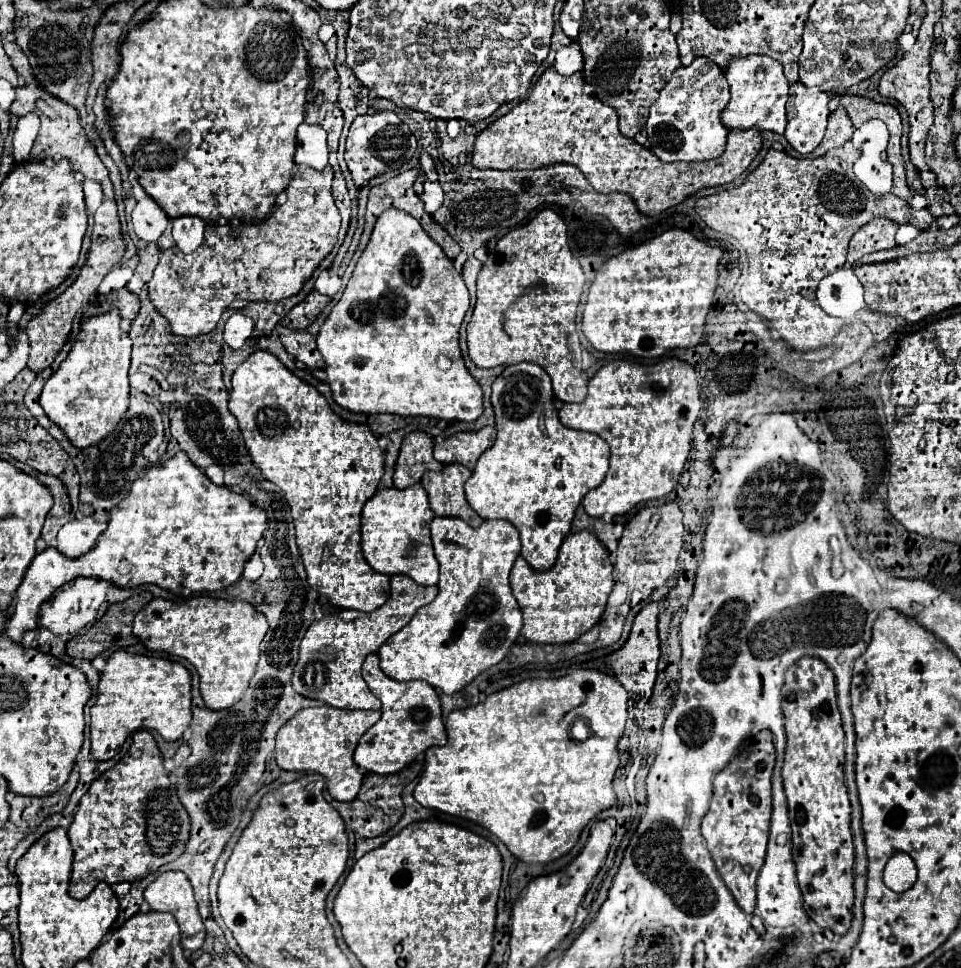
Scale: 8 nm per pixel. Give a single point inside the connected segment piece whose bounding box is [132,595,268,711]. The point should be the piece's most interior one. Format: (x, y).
(221, 638)

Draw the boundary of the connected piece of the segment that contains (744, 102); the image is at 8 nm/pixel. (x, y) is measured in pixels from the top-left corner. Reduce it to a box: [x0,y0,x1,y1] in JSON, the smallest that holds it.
[722,55,790,133]

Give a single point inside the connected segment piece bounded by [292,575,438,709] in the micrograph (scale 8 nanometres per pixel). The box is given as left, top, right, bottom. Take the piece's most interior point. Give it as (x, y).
(331, 654)

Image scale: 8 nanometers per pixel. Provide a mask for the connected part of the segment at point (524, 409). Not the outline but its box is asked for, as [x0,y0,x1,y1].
[466,363,610,571]

